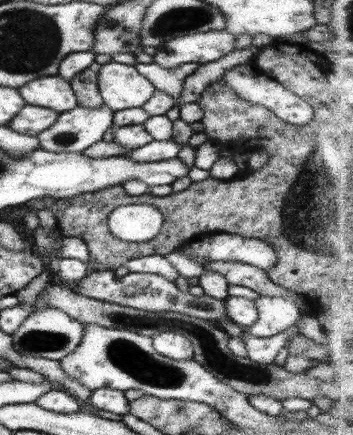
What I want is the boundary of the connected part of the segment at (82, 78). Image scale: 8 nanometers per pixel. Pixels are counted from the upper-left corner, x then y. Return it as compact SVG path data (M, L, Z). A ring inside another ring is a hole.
M94 62L70 82L77 104L84 108L100 108L104 105L98 89L98 74L101 65Z

